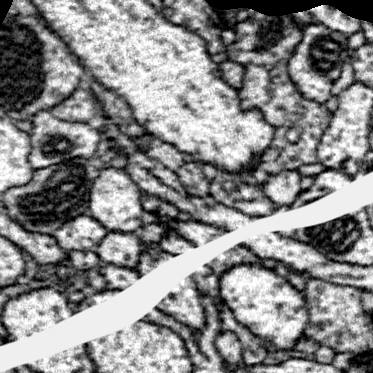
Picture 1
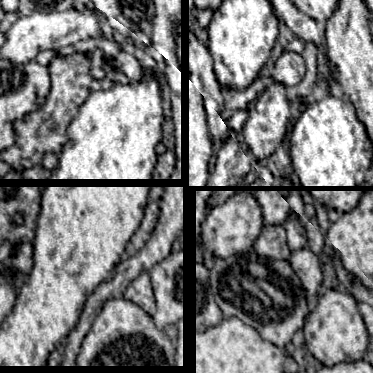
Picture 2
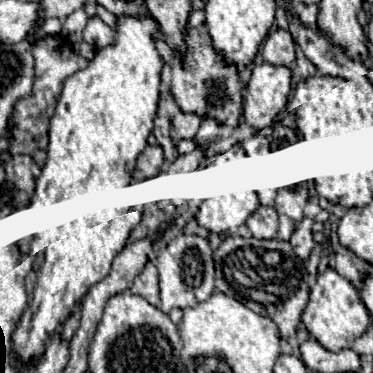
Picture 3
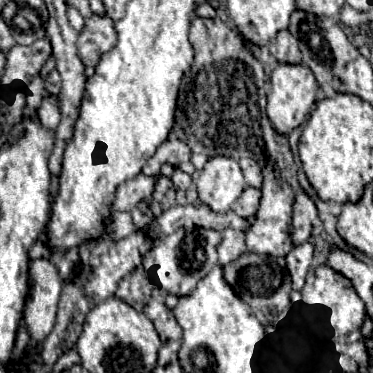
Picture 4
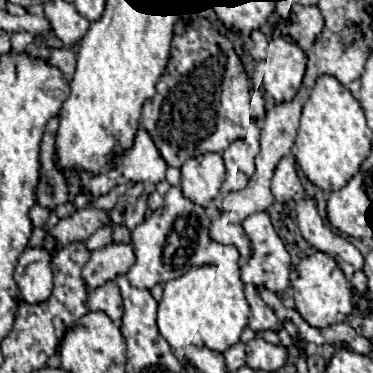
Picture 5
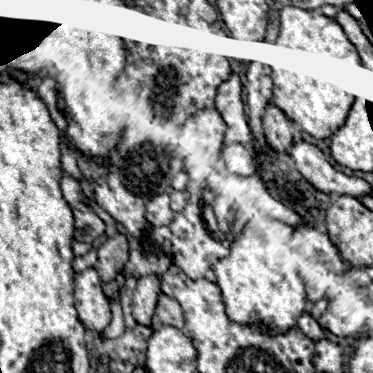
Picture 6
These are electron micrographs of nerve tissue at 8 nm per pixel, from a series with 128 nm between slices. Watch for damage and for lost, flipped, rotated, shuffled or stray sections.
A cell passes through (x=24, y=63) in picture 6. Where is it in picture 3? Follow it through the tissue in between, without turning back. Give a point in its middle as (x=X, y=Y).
(x=98, y=34)

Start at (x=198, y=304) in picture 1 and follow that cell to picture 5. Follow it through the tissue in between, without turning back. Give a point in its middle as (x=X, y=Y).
(x=283, y=64)

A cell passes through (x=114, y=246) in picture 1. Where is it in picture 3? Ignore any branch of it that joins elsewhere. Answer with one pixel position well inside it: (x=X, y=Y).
(x=258, y=147)

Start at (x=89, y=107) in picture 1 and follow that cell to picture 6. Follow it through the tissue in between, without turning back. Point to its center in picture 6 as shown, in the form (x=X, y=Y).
(x=168, y=311)

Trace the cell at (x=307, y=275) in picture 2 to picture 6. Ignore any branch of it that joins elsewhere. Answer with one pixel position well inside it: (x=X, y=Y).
(x=280, y=130)

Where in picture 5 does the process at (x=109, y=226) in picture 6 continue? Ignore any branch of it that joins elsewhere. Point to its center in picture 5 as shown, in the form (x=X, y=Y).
(x=107, y=203)

